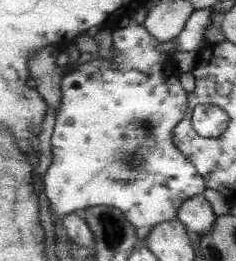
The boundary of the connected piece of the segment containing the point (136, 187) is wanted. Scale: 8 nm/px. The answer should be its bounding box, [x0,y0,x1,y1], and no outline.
[45,22,208,239]

